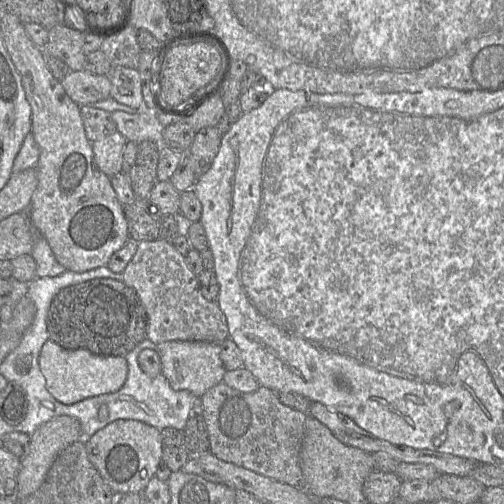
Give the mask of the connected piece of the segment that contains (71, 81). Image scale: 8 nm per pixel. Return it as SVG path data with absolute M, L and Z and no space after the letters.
M85 70L70 71L61 84L67 95L79 106L110 97L111 82L107 75L91 74Z

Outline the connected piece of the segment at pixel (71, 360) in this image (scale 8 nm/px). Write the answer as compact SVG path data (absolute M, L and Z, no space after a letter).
M47 340L41 348L39 367L49 393L66 405L118 391L124 385L128 373L125 357L96 355L87 349L65 349L52 340Z

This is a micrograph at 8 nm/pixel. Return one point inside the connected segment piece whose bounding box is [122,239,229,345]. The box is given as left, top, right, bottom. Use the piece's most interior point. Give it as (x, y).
(158, 272)

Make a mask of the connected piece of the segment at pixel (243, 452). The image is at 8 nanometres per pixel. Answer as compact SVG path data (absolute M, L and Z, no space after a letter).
M221 381L207 390L202 396L202 415L207 425L210 450L220 460L252 470L263 476L286 483L296 488L305 487L304 476L300 466L300 451L304 437L307 416L284 405L278 394L264 386L254 392L241 392Z

